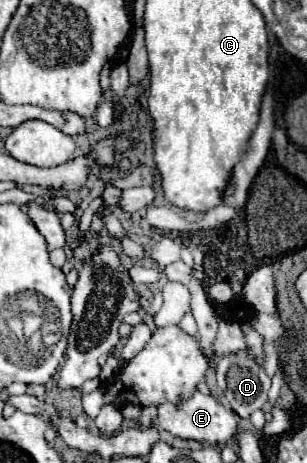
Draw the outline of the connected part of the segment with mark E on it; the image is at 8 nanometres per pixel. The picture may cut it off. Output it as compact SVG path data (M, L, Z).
M197 392L189 400L185 400L181 404L181 410L177 410L173 404L159 404L157 418L153 418L153 426L157 430L165 430L165 432L169 432L177 438L185 438L185 440L199 440L199 442L211 444L211 446L221 446L221 444L229 442L237 432L237 422L239 422L239 416L233 410L227 410L217 398L205 396L201 392Z

